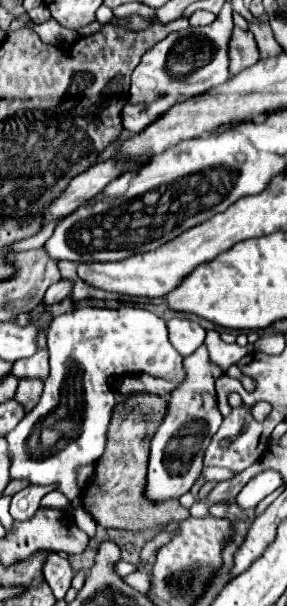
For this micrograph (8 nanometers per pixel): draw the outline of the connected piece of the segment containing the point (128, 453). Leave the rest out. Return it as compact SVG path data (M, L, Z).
M128 394L112 412L106 450L96 462L96 472L84 488L82 504L92 514L92 518L104 528L142 532L148 528L164 528L172 522L182 522L188 518L188 510L180 506L178 500L168 500L162 504L150 504L144 498L146 466L150 454L150 438L166 414L164 398L154 394Z

